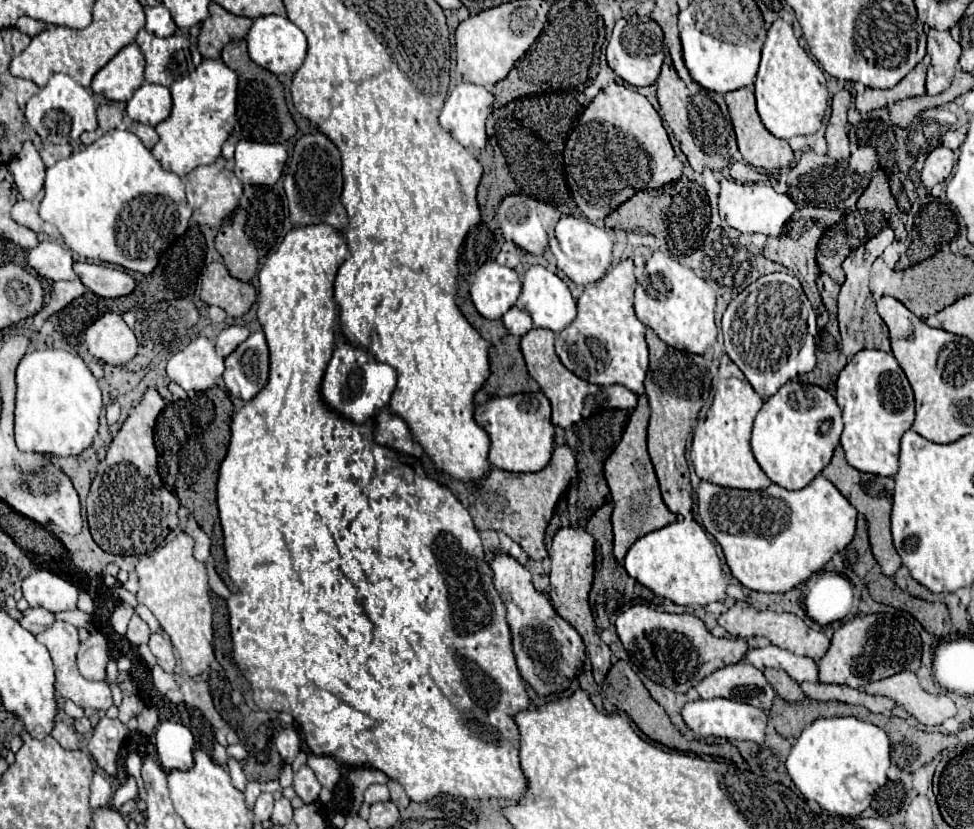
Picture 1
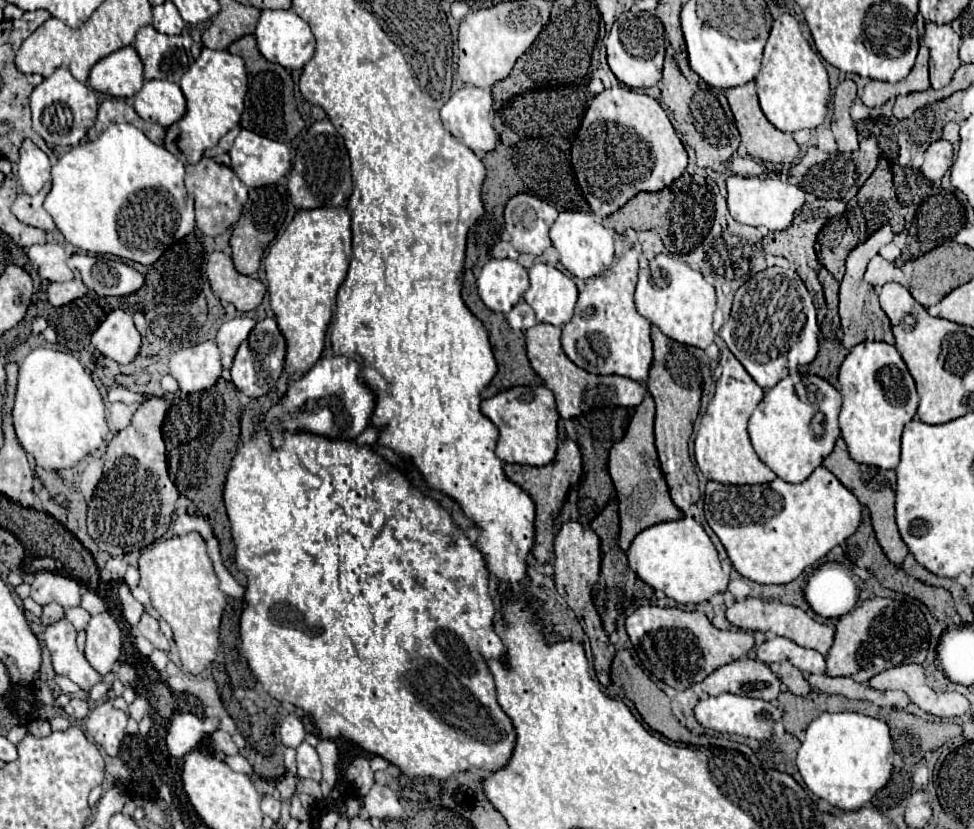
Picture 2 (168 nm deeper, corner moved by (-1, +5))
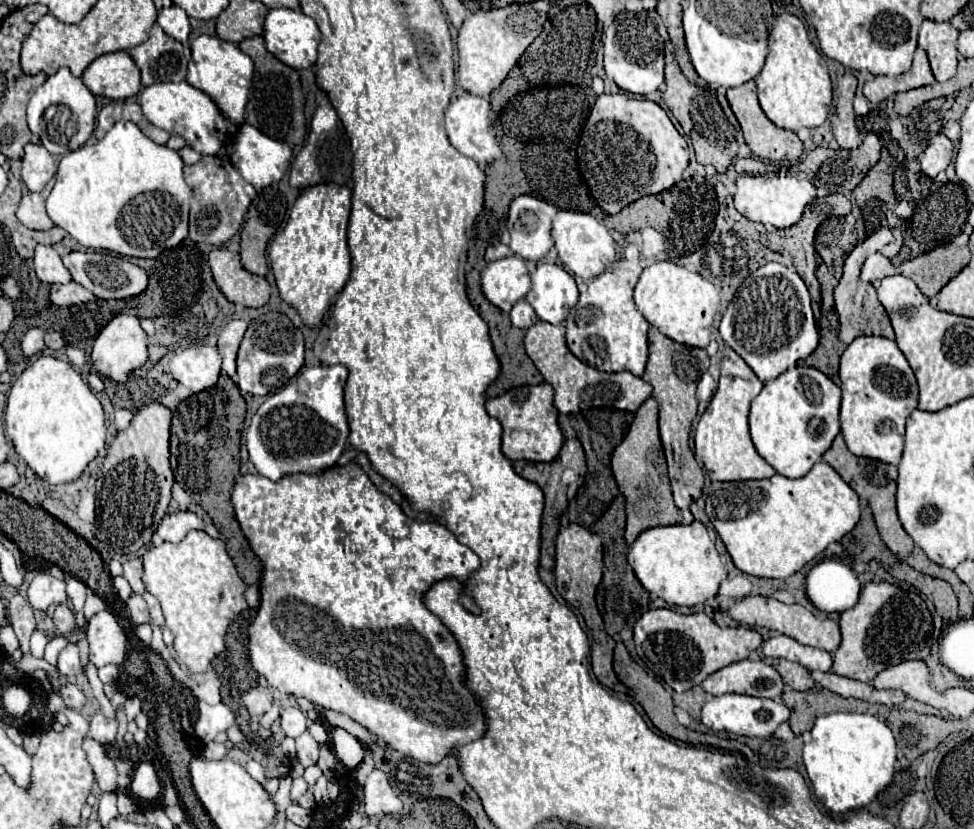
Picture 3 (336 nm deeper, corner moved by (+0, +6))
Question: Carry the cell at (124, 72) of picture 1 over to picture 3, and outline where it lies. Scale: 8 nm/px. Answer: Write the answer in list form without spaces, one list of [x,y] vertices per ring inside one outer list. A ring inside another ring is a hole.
[[[126,51],[100,55],[88,65],[82,81],[94,95],[108,99],[128,99],[142,87],[140,69]]]

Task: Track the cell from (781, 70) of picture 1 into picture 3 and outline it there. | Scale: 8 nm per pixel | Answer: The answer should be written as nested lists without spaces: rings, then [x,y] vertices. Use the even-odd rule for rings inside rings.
[[[790,13],[778,15],[770,31],[768,49],[770,51],[766,55],[764,67],[754,77],[758,85],[760,107],[764,109],[766,117],[774,125],[788,131],[798,131],[802,127],[820,127],[830,111],[832,81],[828,75],[826,61],[810,43],[802,21]]]

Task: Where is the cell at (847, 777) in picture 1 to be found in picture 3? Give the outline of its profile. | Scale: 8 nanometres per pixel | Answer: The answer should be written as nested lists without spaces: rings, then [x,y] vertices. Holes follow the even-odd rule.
[[[882,705],[882,719],[876,719],[864,713],[830,713],[816,719],[810,731],[812,739],[810,743],[804,745],[802,759],[804,759],[804,767],[808,771],[808,779],[812,783],[814,795],[824,803],[826,809],[834,813],[860,809],[868,805],[892,781],[894,765],[896,765],[896,739],[886,723],[892,709],[894,708]]]

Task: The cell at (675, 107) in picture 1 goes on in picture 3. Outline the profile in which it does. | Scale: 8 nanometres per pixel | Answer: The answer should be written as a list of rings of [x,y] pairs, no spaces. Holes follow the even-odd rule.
[[[670,41],[664,47],[664,55],[666,55],[666,91],[664,91],[664,101],[666,101],[668,109],[678,119],[678,123],[684,129],[684,133],[692,139],[692,145],[696,149],[696,161],[703,166],[712,165],[718,173],[726,173],[728,165],[732,163],[732,157],[738,151],[738,142],[736,138],[734,139],[734,127],[732,127],[732,123],[726,119],[726,115],[722,113],[722,109],[720,109],[720,113],[716,117],[716,97],[712,97],[712,93],[708,93],[706,89],[700,89],[700,87],[696,87],[696,85],[692,85],[692,83],[686,81],[686,77],[682,75],[680,67],[678,67],[678,63],[674,59],[674,45]]]

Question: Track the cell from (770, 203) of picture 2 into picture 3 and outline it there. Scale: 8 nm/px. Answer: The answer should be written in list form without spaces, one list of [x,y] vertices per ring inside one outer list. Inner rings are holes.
[[[776,173],[768,175],[742,175],[736,181],[736,193],[734,193],[734,207],[738,213],[742,213],[746,219],[762,225],[772,225],[778,229],[790,227],[798,223],[798,219],[804,213],[804,207],[816,197],[816,187],[806,179],[796,177],[780,177]]]

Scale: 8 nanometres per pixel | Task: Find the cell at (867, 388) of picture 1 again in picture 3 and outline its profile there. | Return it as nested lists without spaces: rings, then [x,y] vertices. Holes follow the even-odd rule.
[[[886,337],[854,339],[842,353],[840,381],[840,425],[848,449],[858,457],[898,465],[904,445],[904,423],[918,405],[916,377],[898,345]]]

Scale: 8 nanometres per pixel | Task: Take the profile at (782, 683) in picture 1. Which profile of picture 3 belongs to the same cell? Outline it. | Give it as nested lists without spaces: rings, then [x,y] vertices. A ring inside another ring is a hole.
[[[774,659],[772,663],[774,669],[778,669],[780,677],[784,679],[786,685],[790,685],[796,691],[808,691],[814,687],[814,681],[810,677],[810,671],[804,669],[802,665],[788,661],[788,659]]]

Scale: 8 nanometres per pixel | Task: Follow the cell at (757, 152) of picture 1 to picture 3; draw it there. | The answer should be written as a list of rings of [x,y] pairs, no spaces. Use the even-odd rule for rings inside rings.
[[[748,81],[740,87],[728,89],[726,97],[728,97],[728,103],[730,103],[740,127],[742,127],[744,141],[756,157],[760,157],[762,161],[782,161],[782,159],[796,161],[802,155],[804,147],[802,147],[802,141],[796,137],[796,133],[786,131],[786,129],[778,129],[776,125],[770,125],[770,121],[766,121],[766,117],[762,117],[762,109],[758,109],[758,97],[756,97],[756,83],[754,81]]]

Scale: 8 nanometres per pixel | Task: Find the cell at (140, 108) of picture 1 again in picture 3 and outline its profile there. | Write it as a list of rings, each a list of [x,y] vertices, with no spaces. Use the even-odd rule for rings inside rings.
[[[164,81],[164,83],[154,83],[154,85],[146,87],[140,95],[140,107],[142,107],[144,117],[152,125],[166,129],[168,133],[176,133],[176,135],[184,137],[186,143],[202,155],[216,155],[218,149],[224,143],[232,141],[236,135],[236,127],[230,125],[222,117],[222,113],[212,103],[212,99],[206,93],[188,85],[186,81],[180,81],[180,83]]]

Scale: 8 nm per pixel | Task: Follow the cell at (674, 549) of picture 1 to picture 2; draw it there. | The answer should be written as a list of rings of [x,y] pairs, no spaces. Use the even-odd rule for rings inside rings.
[[[691,516],[673,522],[655,524],[635,536],[627,550],[629,568],[653,590],[663,590],[669,598],[679,604],[699,604],[709,600],[717,592],[727,590],[729,578],[723,574],[717,550],[703,530]]]

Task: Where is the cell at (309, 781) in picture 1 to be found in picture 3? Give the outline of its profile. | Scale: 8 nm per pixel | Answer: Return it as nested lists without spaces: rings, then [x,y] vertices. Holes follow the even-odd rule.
[[[304,731],[296,739],[296,753],[298,753],[298,761],[304,769],[316,765],[316,761],[318,761],[318,743],[314,741],[314,737],[308,731]]]

